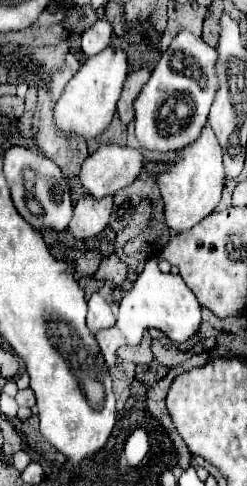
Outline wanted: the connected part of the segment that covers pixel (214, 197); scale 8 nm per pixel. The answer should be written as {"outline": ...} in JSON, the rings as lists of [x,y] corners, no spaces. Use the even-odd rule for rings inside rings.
{"outline":[[[208,124],[202,128],[200,136],[188,148],[178,150],[176,160],[168,162],[168,166],[156,174],[156,182],[166,206],[164,222],[174,232],[190,230],[216,208],[224,190],[224,166],[222,148]]]}

